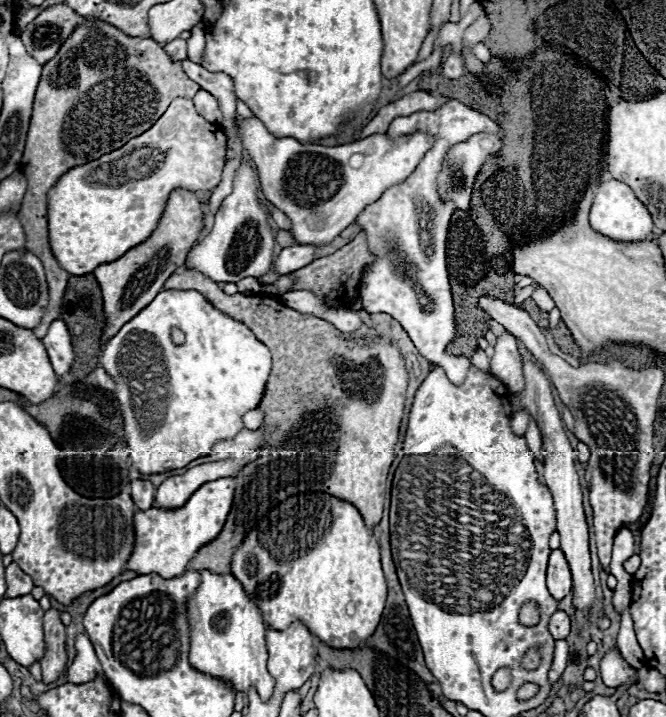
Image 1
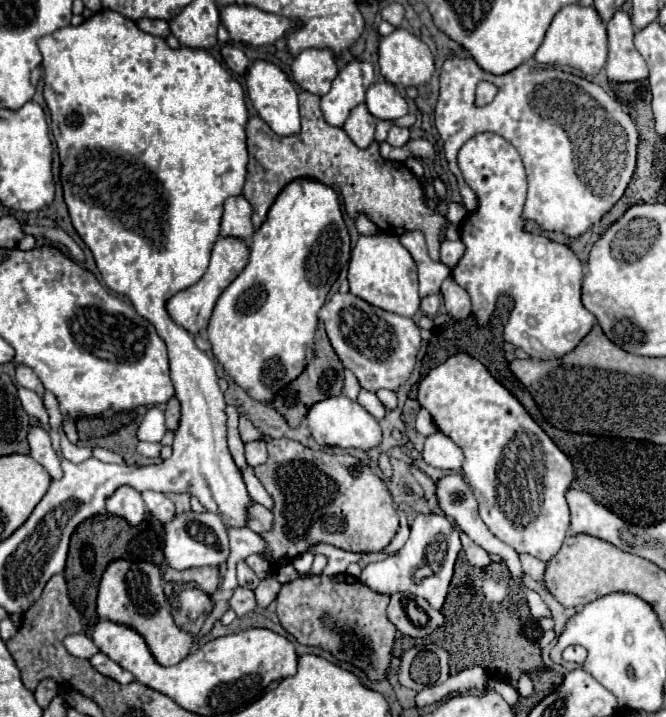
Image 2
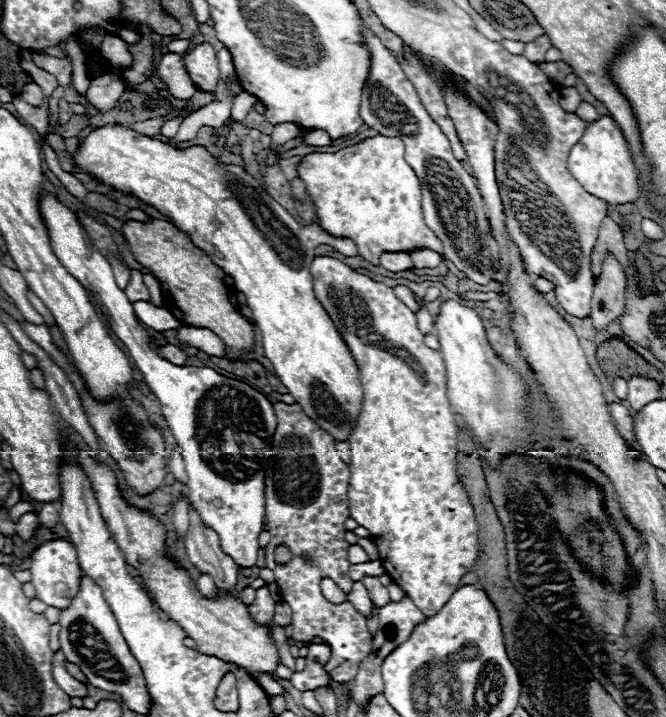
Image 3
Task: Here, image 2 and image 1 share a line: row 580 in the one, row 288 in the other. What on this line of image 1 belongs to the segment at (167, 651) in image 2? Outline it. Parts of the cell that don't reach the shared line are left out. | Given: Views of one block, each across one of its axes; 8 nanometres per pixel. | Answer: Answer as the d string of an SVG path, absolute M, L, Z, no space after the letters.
M174 190L168 198L162 220L154 230L154 234L140 246L128 250L116 262L102 264L92 272L100 284L102 300L104 300L106 322L104 322L102 340L100 340L102 346L120 330L120 326L124 326L144 306L148 306L148 302L152 302L152 298L162 290L170 274L186 262L186 256L192 250L192 246L198 242L202 228L204 228L204 214L196 194L186 190Z

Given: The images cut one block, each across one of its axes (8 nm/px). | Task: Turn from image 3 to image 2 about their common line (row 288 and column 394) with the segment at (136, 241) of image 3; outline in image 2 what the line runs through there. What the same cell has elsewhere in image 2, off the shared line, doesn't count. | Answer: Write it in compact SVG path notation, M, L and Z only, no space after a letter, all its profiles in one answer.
M300 92L300 116L302 116L300 134L286 138L276 136L260 116L248 120L246 134L250 160L244 184L244 198L252 206L254 228L260 228L260 224L266 220L268 208L274 204L276 196L282 192L286 184L298 178L310 178L340 188L344 208L352 220L356 220L358 214L366 214L366 218L372 220L380 228L380 232L390 236L402 236L410 230L424 232L430 258L434 262L440 262L438 238L442 234L444 218L424 206L422 188L416 176L404 164L384 160L378 152L376 142L366 150L360 150L354 146L354 142L342 128L326 124L320 110L320 96Z

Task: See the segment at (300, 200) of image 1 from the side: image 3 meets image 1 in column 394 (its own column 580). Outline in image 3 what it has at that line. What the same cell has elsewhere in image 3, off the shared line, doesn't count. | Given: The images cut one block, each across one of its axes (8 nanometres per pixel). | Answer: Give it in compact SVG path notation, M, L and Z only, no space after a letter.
M600 116L596 122L588 124L580 142L570 150L568 170L584 190L608 204L628 204L638 198L636 168L628 144L612 116Z

